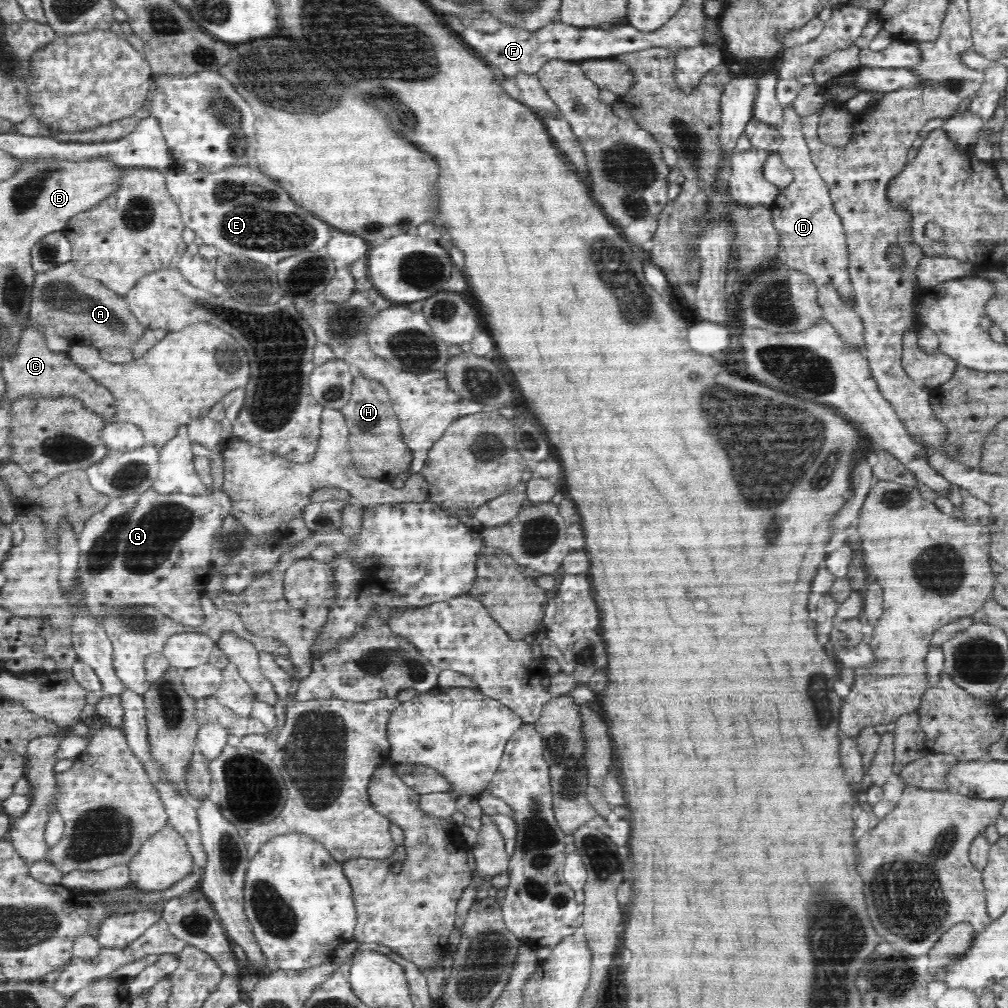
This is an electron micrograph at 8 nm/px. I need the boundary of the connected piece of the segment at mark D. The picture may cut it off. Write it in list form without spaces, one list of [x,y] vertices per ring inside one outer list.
[[[793,105],[783,109],[783,117],[775,128],[780,132],[778,150],[783,163],[793,172],[793,181],[780,189],[770,209],[773,211],[774,227],[780,233],[780,246],[784,263],[802,274],[807,274],[818,287],[829,284],[846,304],[855,304],[852,283],[849,279],[848,251],[845,230],[836,214],[827,184],[814,166],[810,149],[801,132],[800,115]]]

